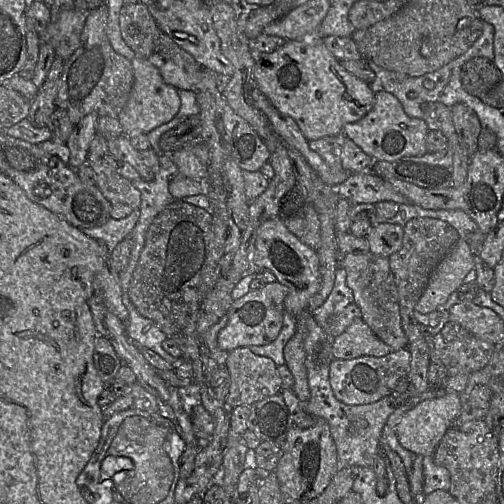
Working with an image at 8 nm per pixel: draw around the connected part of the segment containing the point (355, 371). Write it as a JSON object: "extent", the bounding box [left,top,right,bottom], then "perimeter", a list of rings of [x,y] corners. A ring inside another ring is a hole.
{"extent":[329,348,411,405],"perimeter":[[[407,348],[392,351],[382,357],[361,356],[344,360],[333,359],[329,367],[329,380],[336,399],[347,405],[362,405],[377,402],[391,395],[398,381],[408,375],[411,354]]]}

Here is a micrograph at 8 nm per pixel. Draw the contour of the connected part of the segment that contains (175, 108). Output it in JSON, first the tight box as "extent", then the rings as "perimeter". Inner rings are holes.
{"extent":[118,57,181,134],"perimeter":[[[135,57],[131,60],[134,79],[128,101],[119,113],[118,120],[123,134],[145,133],[172,120],[180,110],[181,100],[177,88],[165,83],[159,69],[148,58]]]}

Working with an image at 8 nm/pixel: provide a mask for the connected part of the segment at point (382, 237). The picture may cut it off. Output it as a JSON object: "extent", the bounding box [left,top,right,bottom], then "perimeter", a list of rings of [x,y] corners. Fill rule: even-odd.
{"extent":[366,222,403,257],"perimeter":[[[389,222],[372,225],[366,235],[370,252],[383,257],[397,252],[402,246],[403,227]]]}

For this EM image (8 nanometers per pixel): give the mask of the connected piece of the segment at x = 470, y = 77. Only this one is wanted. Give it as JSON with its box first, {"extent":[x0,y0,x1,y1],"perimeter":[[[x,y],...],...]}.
{"extent":[461,56,503,99],"perimeter":[[[483,56],[468,60],[461,68],[464,89],[480,99],[501,81],[503,81],[501,72],[494,61]]]}

